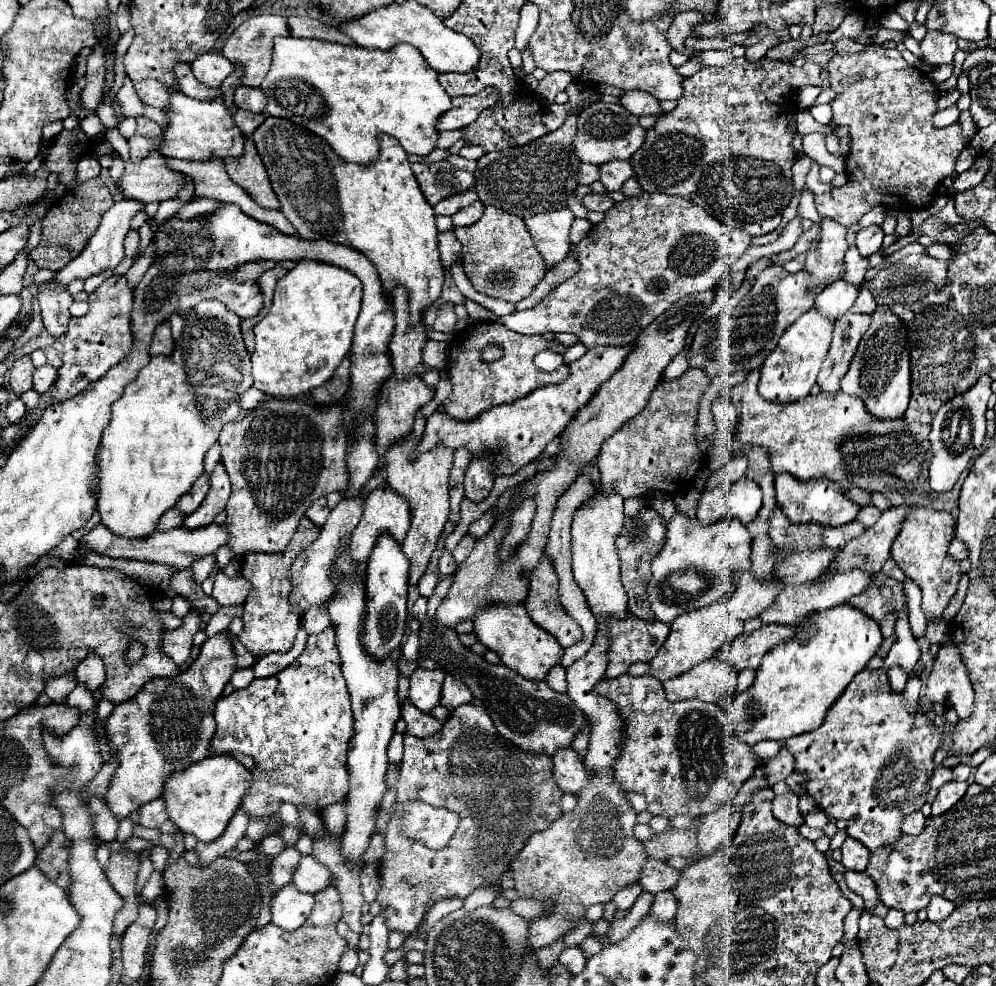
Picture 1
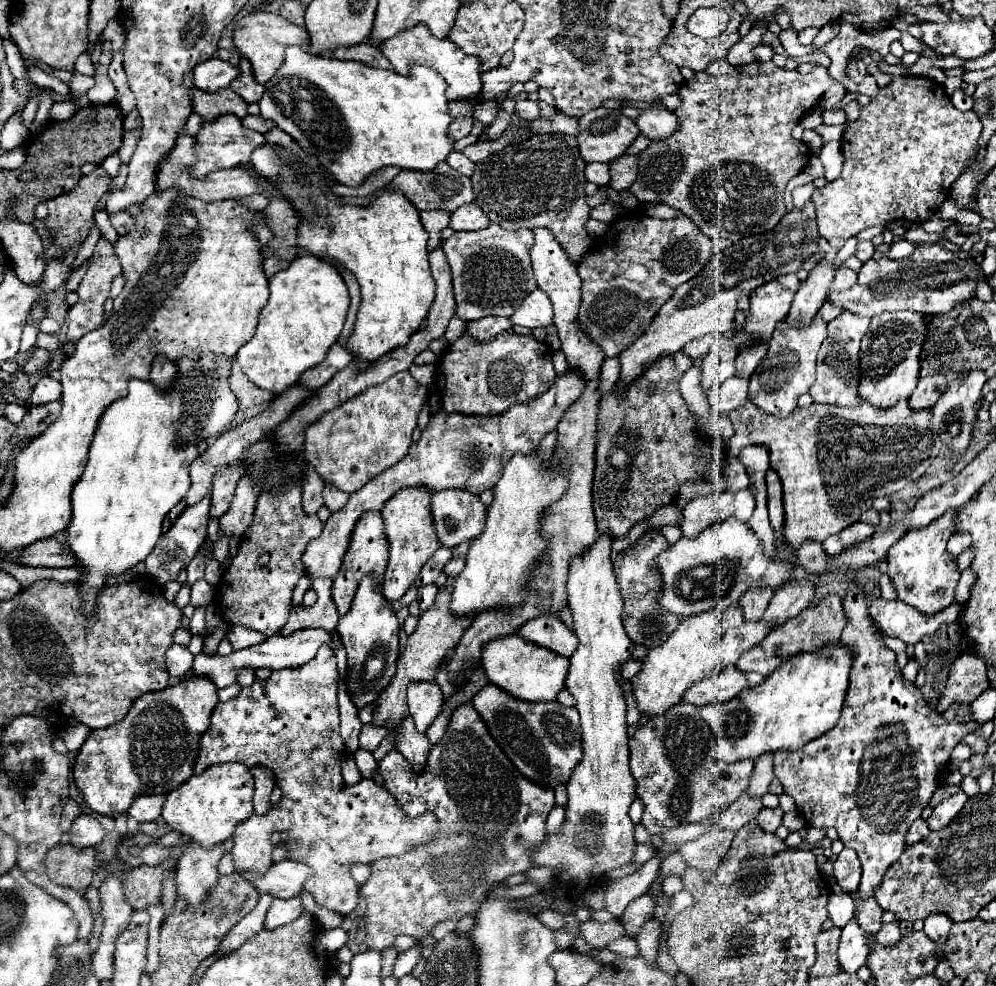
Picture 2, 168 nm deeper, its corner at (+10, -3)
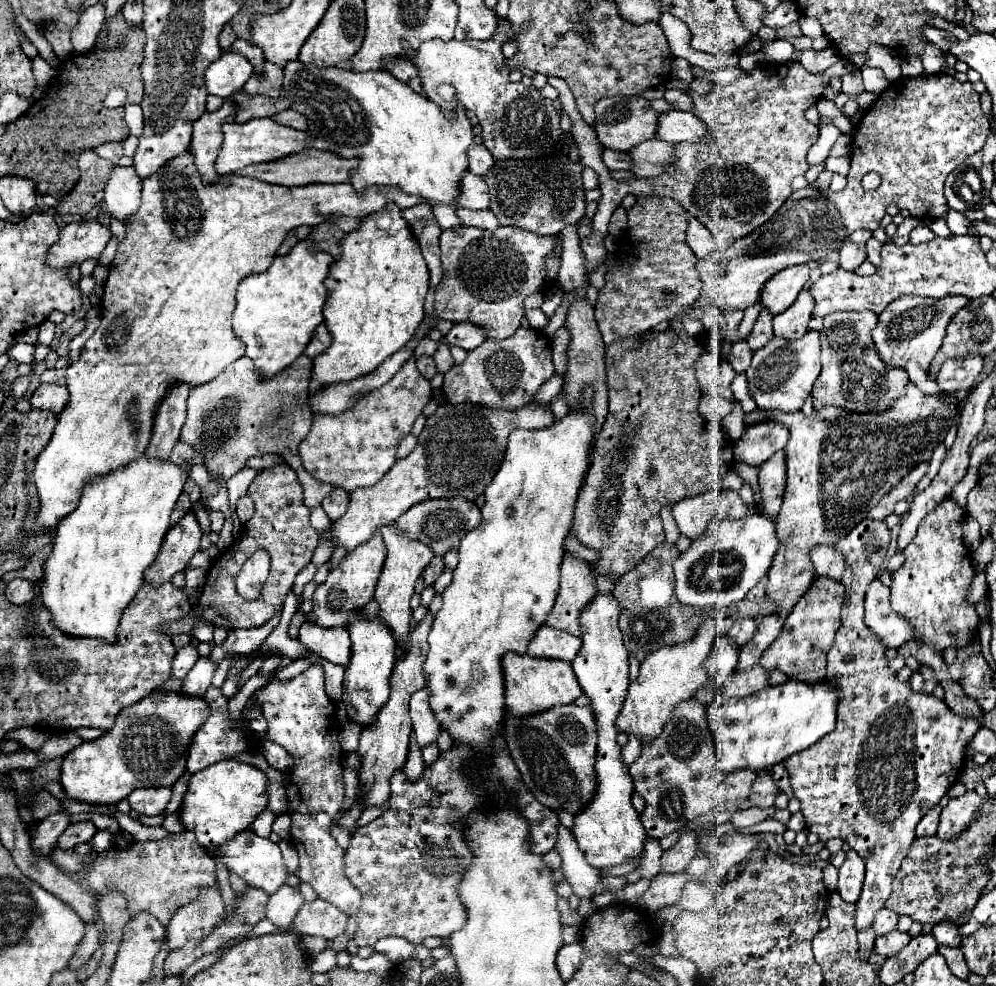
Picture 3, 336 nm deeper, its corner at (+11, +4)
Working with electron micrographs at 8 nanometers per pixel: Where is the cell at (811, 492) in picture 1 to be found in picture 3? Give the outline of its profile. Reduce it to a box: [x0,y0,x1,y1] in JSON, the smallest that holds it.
[760,450,786,518]

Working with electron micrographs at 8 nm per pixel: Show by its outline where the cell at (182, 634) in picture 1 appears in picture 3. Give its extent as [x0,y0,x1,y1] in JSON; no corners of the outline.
[172,644,198,680]

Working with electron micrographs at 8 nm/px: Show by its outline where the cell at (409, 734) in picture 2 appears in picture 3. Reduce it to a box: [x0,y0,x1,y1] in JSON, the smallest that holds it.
[404,739,424,782]

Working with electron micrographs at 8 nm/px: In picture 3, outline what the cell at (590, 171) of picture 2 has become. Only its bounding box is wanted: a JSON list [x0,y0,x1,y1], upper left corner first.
[604,150,632,170]

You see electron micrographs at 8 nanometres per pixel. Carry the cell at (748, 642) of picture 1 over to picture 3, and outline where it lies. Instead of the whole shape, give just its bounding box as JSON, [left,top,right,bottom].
[760,578,844,684]

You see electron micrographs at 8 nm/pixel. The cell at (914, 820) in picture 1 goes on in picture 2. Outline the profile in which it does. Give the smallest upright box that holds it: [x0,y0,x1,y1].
[905,819,929,845]

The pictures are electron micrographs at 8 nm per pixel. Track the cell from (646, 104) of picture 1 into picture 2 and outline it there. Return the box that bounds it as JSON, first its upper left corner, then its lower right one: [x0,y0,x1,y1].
[635,107,677,139]

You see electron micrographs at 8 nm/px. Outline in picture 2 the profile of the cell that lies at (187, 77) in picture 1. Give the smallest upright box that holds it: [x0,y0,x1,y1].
[191,89,247,121]

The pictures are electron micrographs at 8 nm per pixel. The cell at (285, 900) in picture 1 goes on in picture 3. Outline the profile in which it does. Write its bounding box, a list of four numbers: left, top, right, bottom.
[266,886,304,930]

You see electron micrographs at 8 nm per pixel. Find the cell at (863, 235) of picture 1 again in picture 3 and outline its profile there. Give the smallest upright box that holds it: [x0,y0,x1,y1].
[866,238,882,268]

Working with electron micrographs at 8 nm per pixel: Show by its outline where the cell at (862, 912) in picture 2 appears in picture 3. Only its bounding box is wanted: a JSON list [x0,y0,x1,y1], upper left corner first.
[872,908,900,936]

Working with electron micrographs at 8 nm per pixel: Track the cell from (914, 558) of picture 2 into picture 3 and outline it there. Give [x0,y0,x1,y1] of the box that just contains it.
[892,500,980,652]

